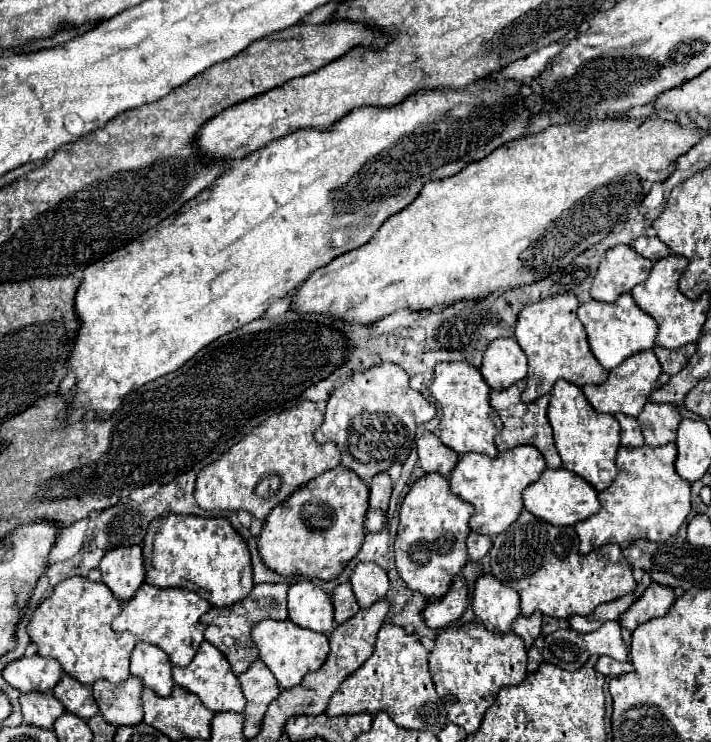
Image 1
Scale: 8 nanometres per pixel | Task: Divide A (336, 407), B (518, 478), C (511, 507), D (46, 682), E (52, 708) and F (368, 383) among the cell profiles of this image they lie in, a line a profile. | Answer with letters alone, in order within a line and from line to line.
A F
B C
D
E

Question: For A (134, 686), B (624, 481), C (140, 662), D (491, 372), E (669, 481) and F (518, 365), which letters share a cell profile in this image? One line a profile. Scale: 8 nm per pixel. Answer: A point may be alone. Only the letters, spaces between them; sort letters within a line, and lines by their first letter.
A
B E
C
D F

